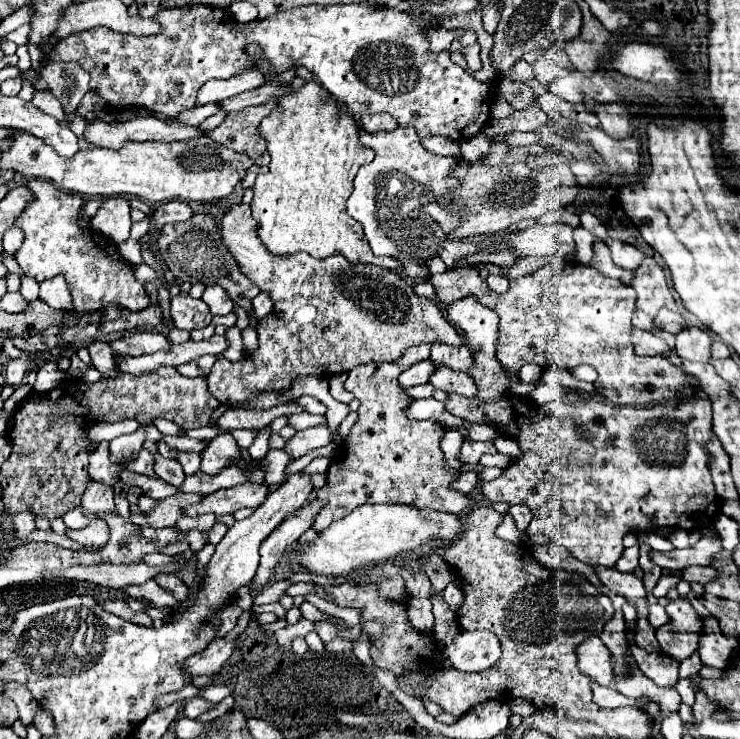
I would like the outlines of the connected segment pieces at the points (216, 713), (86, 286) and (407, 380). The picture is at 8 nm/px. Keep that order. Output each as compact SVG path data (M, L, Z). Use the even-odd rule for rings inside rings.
M229 695L227 696L227 698L223 698L223 700L221 700L221 702L219 702L219 704L217 704L217 706L213 708L213 710L210 710L207 713L207 715L202 714L198 718L198 720L201 720L202 722L215 720L219 718L219 716L223 716L223 714L227 714L227 712L229 712L229 710L233 708L234 702L235 701L234 701L233 696Z
M31 180L27 186L31 188L35 200L29 204L27 210L23 210L23 216L19 216L19 222L15 222L15 226L19 226L25 232L25 242L15 254L15 260L19 262L23 272L33 276L37 282L53 278L57 274L65 274L65 280L69 282L69 288L71 288L75 312L93 312L109 302L117 302L119 306L133 310L133 312L147 308L149 296L147 296L145 286L135 280L133 268L125 268L125 260L123 260L123 256L119 256L119 252L115 250L111 240L107 240L105 236L99 236L99 234L93 236L93 230L89 230L89 228L85 228L85 230L77 228L75 218L79 214L79 196L71 194L71 192L63 192L45 180Z
M423 360L419 364L415 364L411 370L407 370L405 374L401 374L399 382L401 386L409 388L409 386L417 386L417 384L427 384L431 374L437 370L437 366L431 360Z

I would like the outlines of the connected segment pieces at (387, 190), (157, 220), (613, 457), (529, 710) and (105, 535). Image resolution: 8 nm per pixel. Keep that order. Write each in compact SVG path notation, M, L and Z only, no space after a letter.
M397 128L393 132L361 132L359 138L365 148L371 148L375 152L375 158L373 162L361 166L355 176L355 182L353 182L355 188L347 200L347 214L351 214L363 226L365 236L375 256L397 258L401 262L401 274L409 278L411 284L427 282L429 270L427 266L421 266L421 264L439 256L437 252L441 250L445 242L445 232L441 232L435 220L431 220L431 216L421 212L421 208L427 204L435 204L435 202L447 204L453 200L453 192L459 188L461 182L455 176L451 176L451 170L457 164L461 164L461 160L455 156L435 156L427 152L413 128Z
M171 200L171 202L165 202L161 204L155 212L153 212L153 218L151 218L151 232L141 240L141 242L151 242L151 234L155 230L161 230L165 224L175 224L175 222L187 222L189 218L193 216L191 208L187 202L181 202L181 200Z
M465 296L461 300L455 300L447 310L449 320L465 334L465 344L471 350L471 356L475 360L475 368L469 372L477 384L479 396L475 400L465 400L463 396L451 396L447 400L447 410L459 418L465 418L469 422L489 422L503 432L511 434L521 452L523 458L515 460L505 472L483 484L483 494L491 502L507 502L507 504L523 504L529 506L533 512L533 520L529 524L531 536L545 534L551 538L551 542L561 544L569 550L569 554L585 564L601 564L601 566L615 566L615 562L621 558L623 544L621 538L629 530L657 530L657 528L705 528L707 524L713 524L713 518L719 510L717 496L713 492L711 482L711 456L707 442L713 436L713 424L711 424L711 404L697 400L697 404L685 404L685 408L675 412L665 410L663 416L643 414L637 418L627 416L627 408L611 406L603 402L581 402L581 412L575 410L575 414L563 416L549 416L543 406L535 406L527 400L513 400L517 396L505 394L505 388L517 378L507 378L501 372L499 360L495 360L495 336L497 336L497 314L479 304L475 296Z
M511 700L511 702L509 702L509 706L511 706L511 712L521 714L521 716L529 716L529 714L533 714L533 712L535 712L533 704L531 704L531 702L527 702L527 700Z
M95 520L83 530L67 530L67 536L71 540L79 542L81 546L103 548L107 544L107 540L109 540L109 528L107 528L105 520Z

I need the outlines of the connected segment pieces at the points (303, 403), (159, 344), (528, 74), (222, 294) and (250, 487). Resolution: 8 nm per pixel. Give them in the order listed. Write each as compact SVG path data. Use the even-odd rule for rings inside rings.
M301 396L295 400L295 404L301 406L303 412L309 412L309 414L325 414L325 406L311 396Z
M129 332L123 338L107 342L115 354L121 356L141 356L159 350L169 350L171 342L159 332Z
M519 60L509 72L507 76L513 80L513 82L527 82L529 78L533 78L533 68L525 62L525 60Z
M211 284L211 286L205 288L203 302L209 306L213 316L225 316L225 314L229 314L233 310L231 298L227 296L227 292L219 284Z
M245 482L233 488L221 488L213 494L207 494L197 506L187 506L183 508L185 516L197 516L197 514L233 514L239 508L257 508L263 498L267 496L269 486L255 484L255 482Z

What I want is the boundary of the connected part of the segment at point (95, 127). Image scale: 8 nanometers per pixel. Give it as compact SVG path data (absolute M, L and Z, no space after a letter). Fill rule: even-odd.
M133 118L127 122L113 120L111 124L103 120L93 120L87 130L85 138L101 148L123 148L127 142L175 142L175 140L195 140L205 136L207 132L199 126L187 126L181 122L167 124L159 118Z

